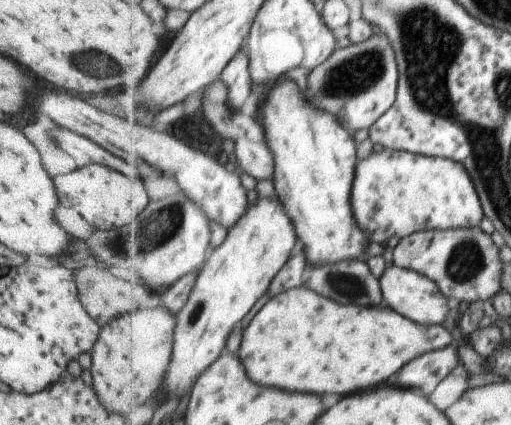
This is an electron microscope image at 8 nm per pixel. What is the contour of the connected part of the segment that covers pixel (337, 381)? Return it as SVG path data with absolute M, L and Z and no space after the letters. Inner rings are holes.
M300 285L263 302L242 334L237 355L244 365L247 363L247 373L255 383L267 387L291 387L291 391L317 395L349 395L387 383L391 375L400 373L410 361L451 344L457 346L454 341L443 325L417 323L389 306L341 305Z

